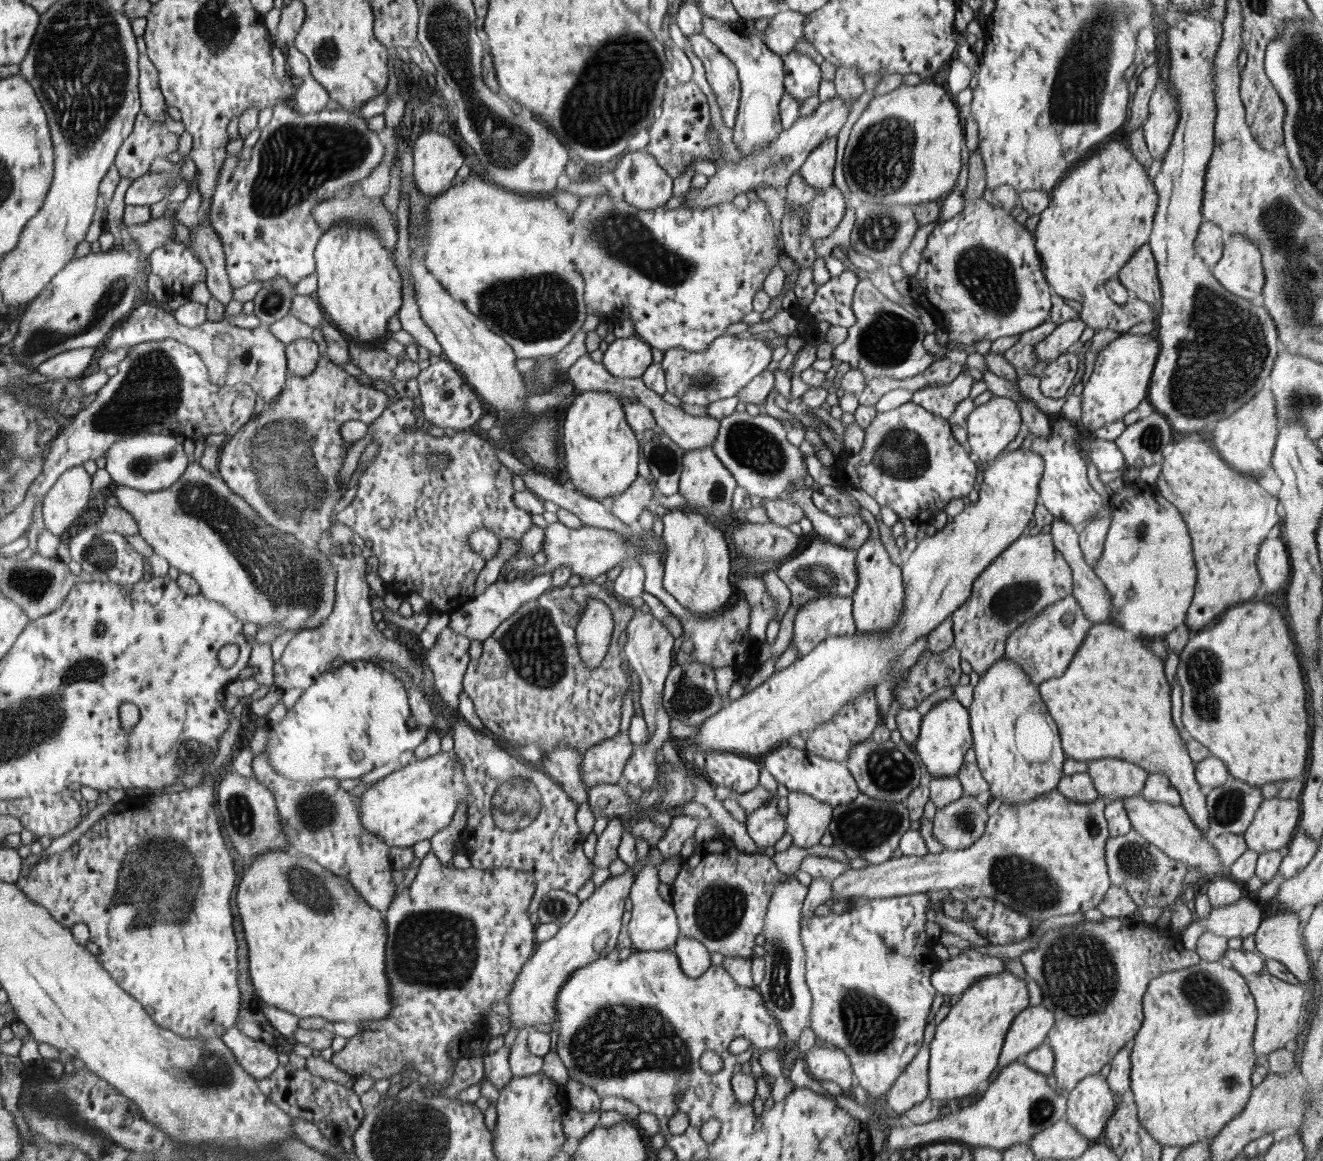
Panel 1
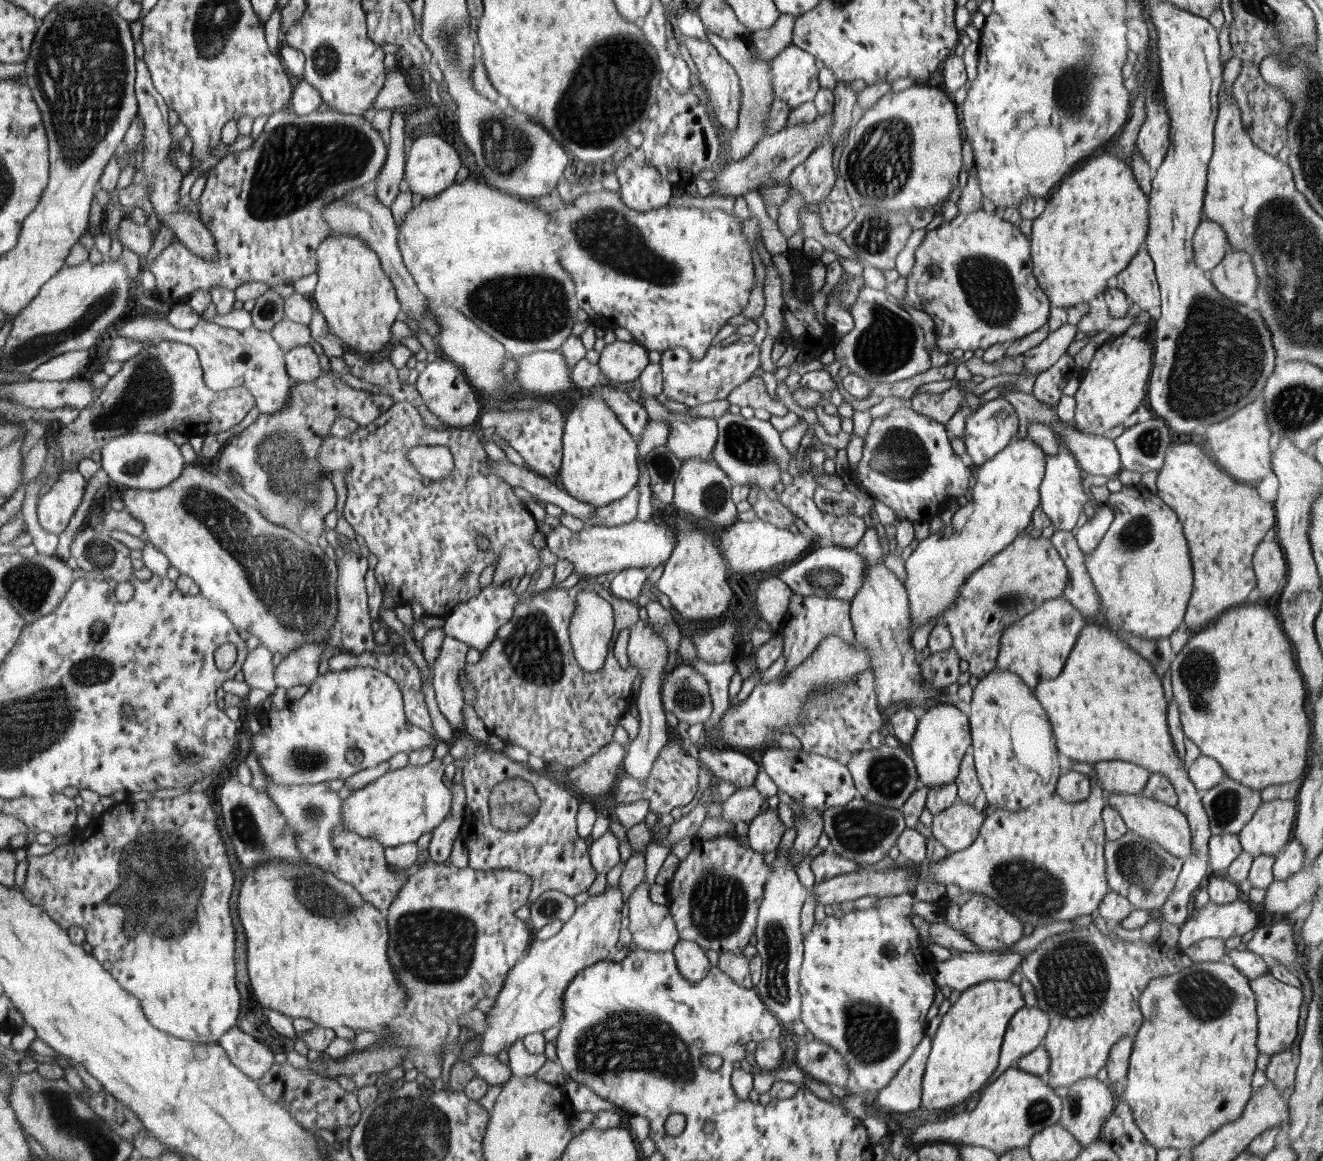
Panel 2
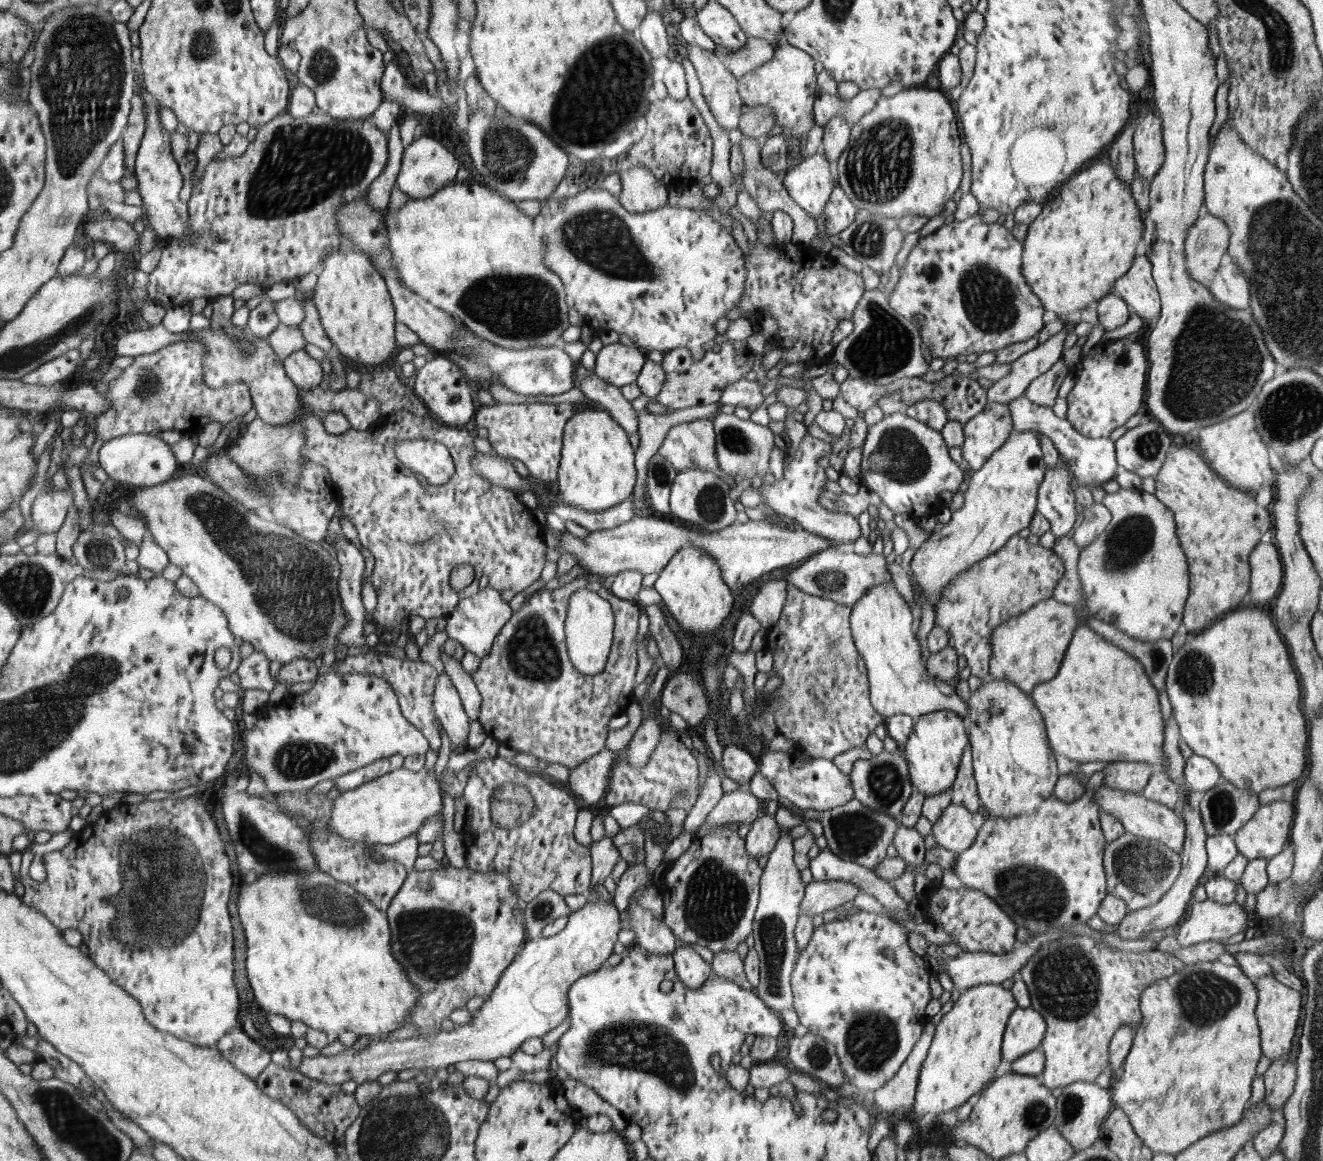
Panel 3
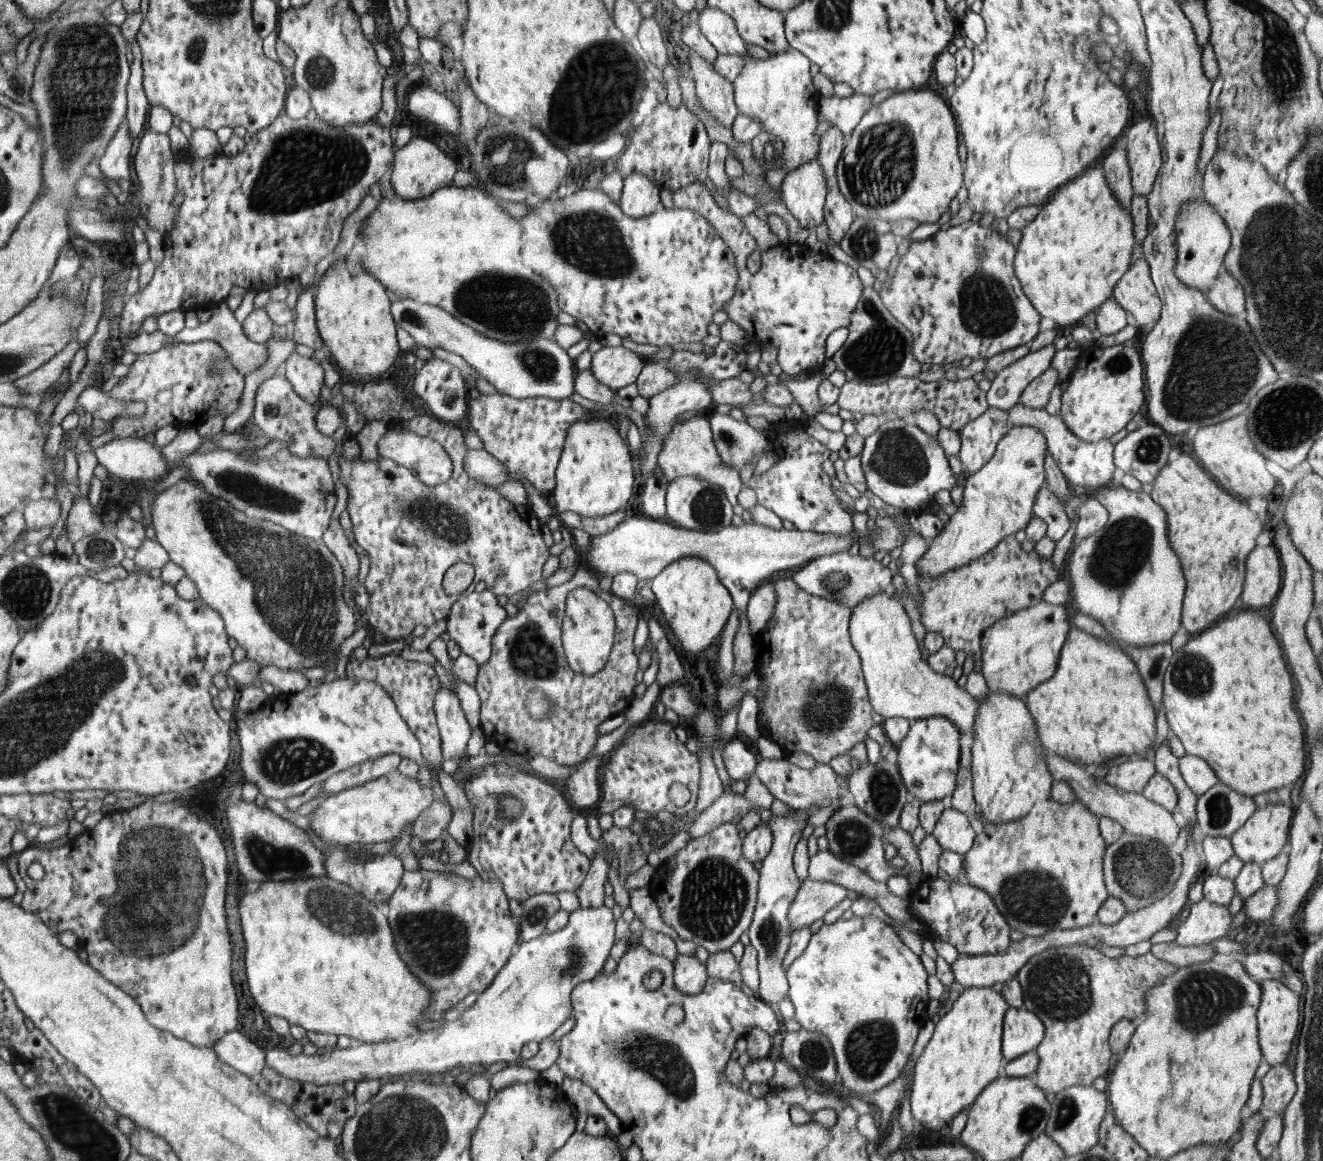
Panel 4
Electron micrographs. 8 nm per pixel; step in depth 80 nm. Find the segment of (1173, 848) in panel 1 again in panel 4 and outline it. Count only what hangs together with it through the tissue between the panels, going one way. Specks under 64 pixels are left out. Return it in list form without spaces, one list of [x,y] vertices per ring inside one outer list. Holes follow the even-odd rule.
[[[1045,751],[1043,758],[1049,766],[1048,770],[1051,772],[1053,780],[1056,782],[1066,781],[1073,788],[1077,799],[1084,803],[1088,810],[1098,818],[1108,817],[1119,823],[1124,831],[1136,834],[1136,836],[1154,838],[1168,847],[1176,843],[1181,831],[1180,826],[1174,821],[1172,813],[1161,804],[1152,802],[1142,793],[1126,792],[1117,786],[1110,785],[1103,778],[1094,776],[1093,771],[1087,767],[1068,761],[1051,752]]]

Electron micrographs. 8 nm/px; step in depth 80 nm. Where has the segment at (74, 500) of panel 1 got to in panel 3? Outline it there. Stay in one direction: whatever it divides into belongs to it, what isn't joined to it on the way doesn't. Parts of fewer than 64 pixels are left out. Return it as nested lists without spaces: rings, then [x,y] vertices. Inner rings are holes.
[[[68,490],[41,492],[30,510],[33,528],[40,533],[57,533],[64,524],[68,509],[73,506],[74,493]]]

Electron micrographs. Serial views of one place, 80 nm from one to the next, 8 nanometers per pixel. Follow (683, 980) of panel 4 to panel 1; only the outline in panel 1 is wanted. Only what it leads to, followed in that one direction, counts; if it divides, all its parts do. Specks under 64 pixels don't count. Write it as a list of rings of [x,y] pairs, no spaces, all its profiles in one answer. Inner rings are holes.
[[[680,934],[672,950],[689,977],[699,977],[711,966],[710,952],[699,940]]]

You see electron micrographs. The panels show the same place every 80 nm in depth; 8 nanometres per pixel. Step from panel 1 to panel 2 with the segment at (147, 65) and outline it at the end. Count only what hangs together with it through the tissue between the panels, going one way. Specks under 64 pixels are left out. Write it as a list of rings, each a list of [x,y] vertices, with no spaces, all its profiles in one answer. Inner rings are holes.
[[[144,59],[138,60],[136,63],[137,75],[135,76],[135,95],[139,101],[139,116],[146,126],[144,129],[144,153],[143,168],[147,182],[147,187],[151,190],[149,200],[153,204],[153,209],[159,220],[159,224],[165,226],[174,234],[174,239],[179,240],[186,248],[198,256],[204,256],[206,260],[215,260],[219,255],[215,238],[213,234],[206,228],[206,225],[195,215],[194,211],[190,211],[188,207],[180,208],[178,201],[180,200],[180,184],[185,174],[178,169],[169,159],[169,153],[172,152],[172,136],[170,135],[170,127],[168,125],[169,106],[165,103],[164,97],[156,90],[152,75],[146,66]]]

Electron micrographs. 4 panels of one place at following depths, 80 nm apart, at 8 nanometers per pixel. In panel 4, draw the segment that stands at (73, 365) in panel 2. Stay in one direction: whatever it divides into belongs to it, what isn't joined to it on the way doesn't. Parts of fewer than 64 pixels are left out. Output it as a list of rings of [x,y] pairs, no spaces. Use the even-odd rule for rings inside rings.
[[[79,342],[70,343],[70,345],[64,347],[49,362],[46,362],[46,365],[40,366],[34,372],[30,372],[30,374],[26,374],[23,378],[16,380],[14,382],[16,388],[26,396],[44,393],[50,385],[57,383],[62,372],[70,367],[72,359],[79,348]]]

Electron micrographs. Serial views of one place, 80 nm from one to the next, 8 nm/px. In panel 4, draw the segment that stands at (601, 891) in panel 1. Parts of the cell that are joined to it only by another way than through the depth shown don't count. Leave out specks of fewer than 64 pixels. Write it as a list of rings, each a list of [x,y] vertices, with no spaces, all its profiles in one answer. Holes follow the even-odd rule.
[[[605,905],[598,908],[580,907],[569,913],[567,925],[552,934],[542,933],[540,936],[523,942],[519,950],[514,952],[508,963],[496,975],[495,980],[479,994],[472,1007],[460,1010],[461,1017],[457,1021],[447,1021],[439,1031],[428,1031],[424,1034],[415,1032],[402,1040],[382,1041],[379,1043],[356,1043],[346,1049],[335,1049],[328,1053],[316,1052],[314,1055],[293,1056],[286,1050],[274,1048],[266,1053],[265,1067],[276,1069],[281,1075],[292,1080],[312,1081],[317,1085],[342,1085],[346,1080],[356,1083],[364,1080],[380,1079],[388,1076],[394,1079],[408,1078],[413,1071],[420,1073],[447,1073],[453,1068],[481,1064],[488,1066],[495,1062],[513,1064],[519,1062],[524,1044],[532,1041],[540,1042],[551,1036],[554,1030],[562,1026],[573,1016],[571,992],[574,987],[584,981],[592,980],[602,974],[610,949],[616,943],[616,921],[612,909]]]

